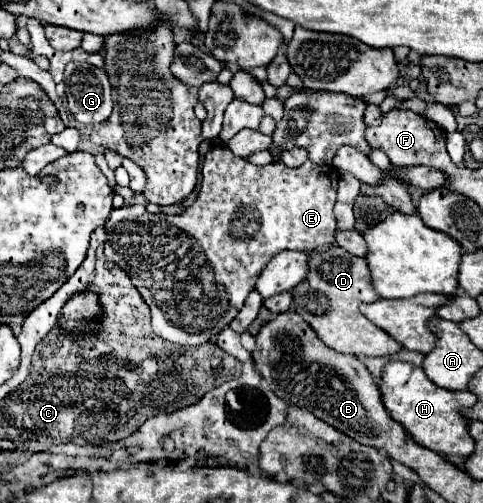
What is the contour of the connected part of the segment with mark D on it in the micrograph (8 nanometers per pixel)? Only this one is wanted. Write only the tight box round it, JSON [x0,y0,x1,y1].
[292,247,402,357]

